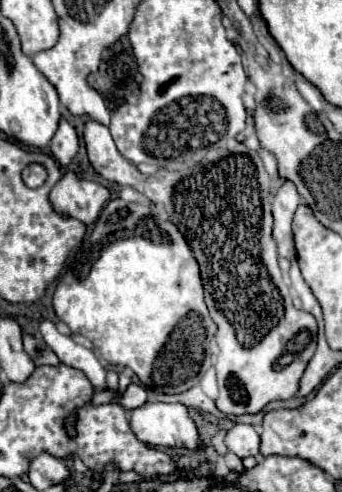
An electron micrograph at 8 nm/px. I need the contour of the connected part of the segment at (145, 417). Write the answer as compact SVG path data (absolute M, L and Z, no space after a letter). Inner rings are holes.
M145 403L131 411L131 431L153 447L197 447L197 427L183 403Z

